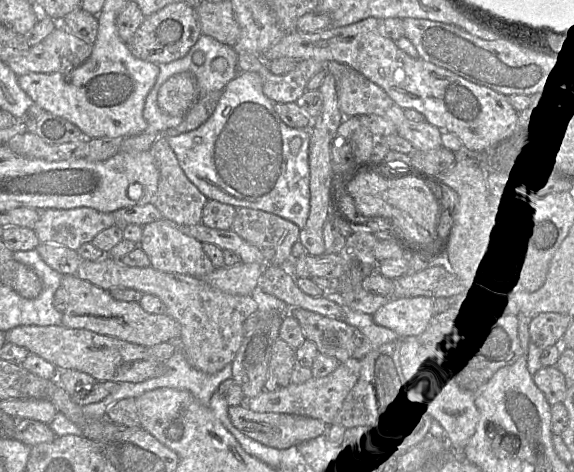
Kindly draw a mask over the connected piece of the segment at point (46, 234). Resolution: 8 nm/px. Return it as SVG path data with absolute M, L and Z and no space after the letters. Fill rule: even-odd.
M90 207L73 209L45 209L34 227L40 243L63 245L77 251L83 244L91 242L102 230L116 225L113 213L102 213Z

